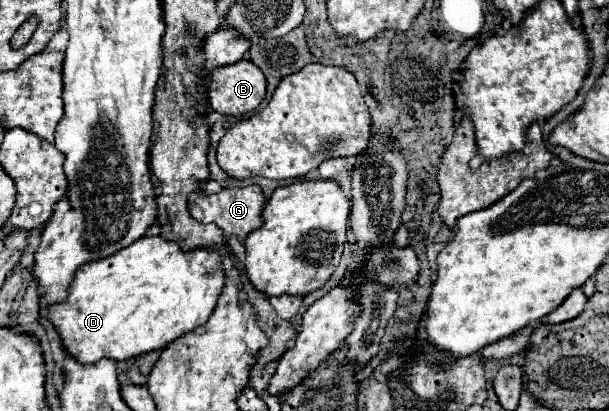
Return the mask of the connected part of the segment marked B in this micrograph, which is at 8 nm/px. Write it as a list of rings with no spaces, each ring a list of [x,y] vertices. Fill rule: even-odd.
[[[252,61],[216,69],[210,85],[210,107],[222,115],[246,115],[266,97],[264,73]]]

